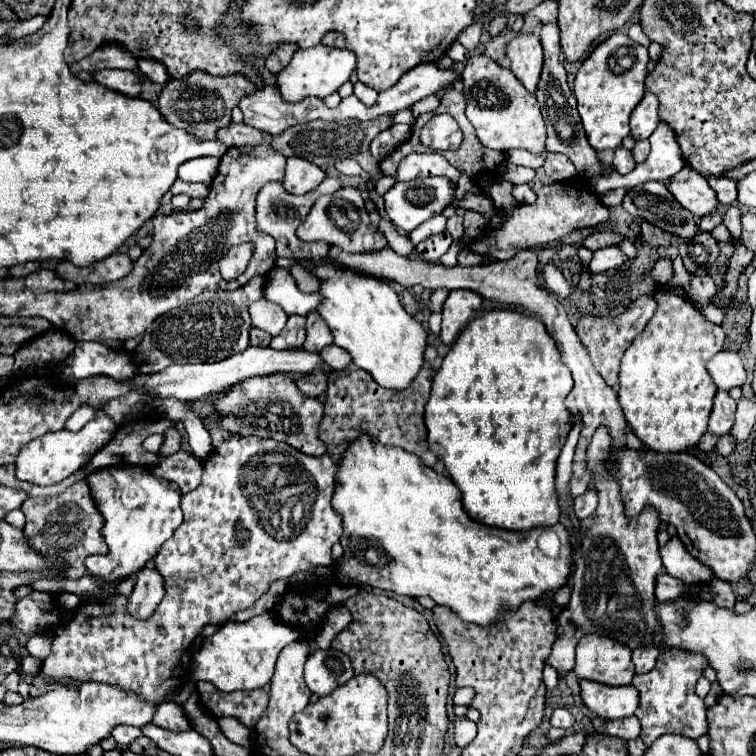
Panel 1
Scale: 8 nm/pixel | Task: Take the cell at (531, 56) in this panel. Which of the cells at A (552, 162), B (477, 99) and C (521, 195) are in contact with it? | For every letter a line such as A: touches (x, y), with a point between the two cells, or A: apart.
A: apart
B: touches (520, 80)
C: apart

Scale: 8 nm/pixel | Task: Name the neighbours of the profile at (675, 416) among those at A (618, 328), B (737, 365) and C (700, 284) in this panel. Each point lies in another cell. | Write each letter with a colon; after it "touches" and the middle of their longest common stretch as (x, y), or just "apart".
A: touches (634, 339)
B: touches (708, 370)
C: touches (694, 303)

